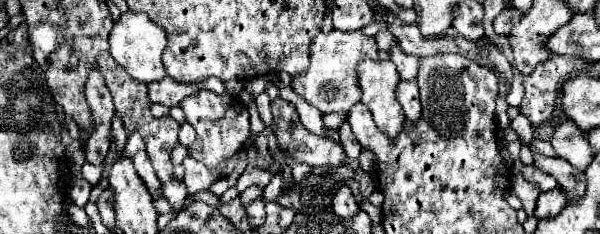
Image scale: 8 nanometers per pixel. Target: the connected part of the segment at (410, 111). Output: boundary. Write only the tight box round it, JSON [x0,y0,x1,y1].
[395,81,421,121]

